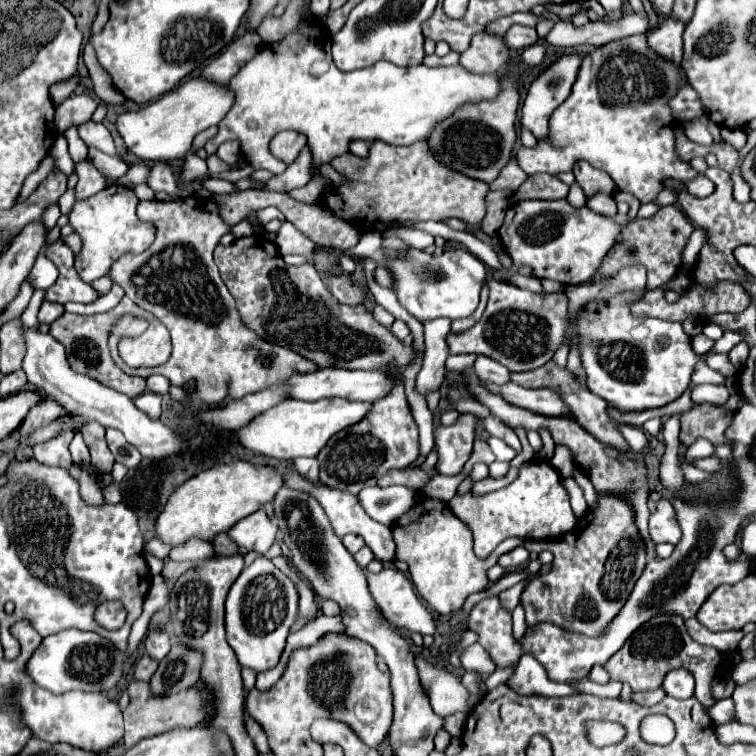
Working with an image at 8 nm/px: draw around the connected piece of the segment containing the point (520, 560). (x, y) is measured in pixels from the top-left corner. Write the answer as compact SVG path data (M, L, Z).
M519 546L519 548L503 554L503 556L499 558L499 564L501 564L505 570L515 570L515 568L519 568L519 566L525 566L527 560L529 560L529 550L527 550L525 546Z

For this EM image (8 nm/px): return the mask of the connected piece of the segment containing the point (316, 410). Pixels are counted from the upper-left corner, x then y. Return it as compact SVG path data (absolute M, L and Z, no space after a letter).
M323 398L315 402L285 400L277 408L271 408L269 412L263 412L255 420L251 420L245 428L237 430L237 436L245 448L257 454L277 460L295 460L299 456L317 456L333 434L361 422L369 412L369 402L355 402L347 398Z

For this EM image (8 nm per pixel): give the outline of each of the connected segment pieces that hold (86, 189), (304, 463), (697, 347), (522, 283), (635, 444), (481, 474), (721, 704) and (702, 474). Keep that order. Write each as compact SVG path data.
M79 162L75 166L75 172L77 172L77 198L83 200L83 198L89 198L97 192L101 192L105 188L105 178L101 176L101 172L91 164L91 162Z
M301 458L301 460L295 460L293 462L297 472L309 480L311 484L317 484L319 482L319 462L315 458Z
M703 333L692 338L692 348L697 354L708 352L714 345L714 341L707 338Z
M517 273L511 276L511 278L509 278L509 282L519 288L527 289L536 294L546 294L540 283L540 280L533 277L532 275L524 277L523 275Z
M619 426L619 432L623 434L623 438L627 440L627 444L629 444L629 448L633 452L641 452L641 448L645 448L647 436L645 436L643 428L637 428L637 426Z
M475 464L475 466L473 466L473 470L471 470L471 474L467 476L468 480L465 479L461 483L463 484L463 488L465 488L465 492L470 491L473 484L475 484L477 480L483 480L487 474L489 474L489 470L487 470L487 466L485 466L485 464Z
M723 698L715 706L711 706L707 712L709 712L713 724L731 722L733 720L733 700L731 698Z
M683 457L680 458L681 462L681 469L683 470L683 473L685 475L688 474L688 482L690 483L696 483L696 482L701 482L704 481L708 478L708 476L711 475L711 473L700 470L699 468L689 465L684 462Z

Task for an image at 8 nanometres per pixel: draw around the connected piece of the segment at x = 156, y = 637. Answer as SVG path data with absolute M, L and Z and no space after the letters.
M151 632L145 638L145 652L157 662L161 662L169 654L169 648L171 648L171 640L167 632Z

